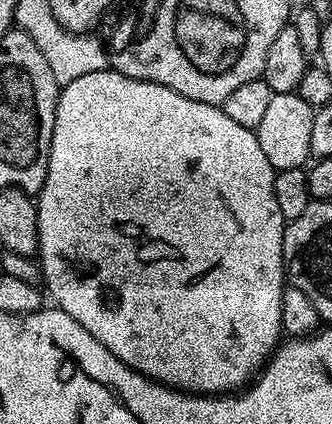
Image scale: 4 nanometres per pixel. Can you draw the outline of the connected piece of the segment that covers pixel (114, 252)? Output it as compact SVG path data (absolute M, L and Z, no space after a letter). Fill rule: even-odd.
M111 67L103 71L91 71L91 75L83 75L80 79L75 79L75 83L67 83L57 95L55 127L51 135L51 151L47 163L47 179L43 183L40 193L36 194L35 197L37 202L37 226L39 227L37 257L39 258L44 288L47 293L47 288L49 288L49 293L53 296L52 304L56 308L62 309L67 315L71 315L71 319L75 319L75 323L79 323L79 327L83 327L89 334L95 335L95 339L99 339L99 343L103 343L103 347L107 347L107 351L111 351L111 355L115 355L115 359L127 363L127 367L139 371L153 381L158 381L160 385L167 385L170 389L198 395L229 395L234 391L244 390L245 386L250 384L257 374L264 369L265 362L273 356L283 337L279 307L281 306L281 296L287 287L287 266L283 255L283 235L287 222L283 211L279 211L279 202L275 199L276 178L277 175L271 167L271 163L267 163L267 155L263 155L263 147L259 147L256 132L247 127L239 127L239 123L227 119L224 108L199 103L195 99L187 99L162 85L131 79L127 75L117 73Z

